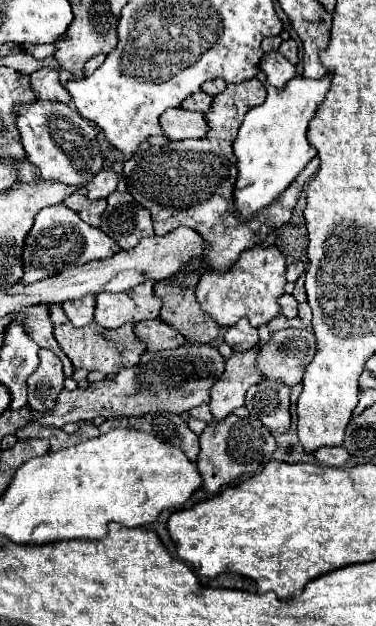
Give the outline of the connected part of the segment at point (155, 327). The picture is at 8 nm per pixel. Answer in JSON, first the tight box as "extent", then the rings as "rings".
{"extent":[134,319,184,351],"rings":[[[162,319],[140,321],[134,329],[136,337],[146,343],[146,351],[166,351],[184,345],[184,337],[166,325]]]}

